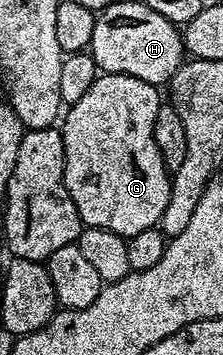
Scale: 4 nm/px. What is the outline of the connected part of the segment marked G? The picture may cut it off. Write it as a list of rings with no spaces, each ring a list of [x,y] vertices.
[[[101,74],[87,88],[87,93],[73,106],[64,111],[63,121],[59,129],[63,136],[63,148],[65,149],[65,183],[67,192],[71,192],[71,200],[75,200],[75,208],[81,217],[82,227],[90,226],[91,228],[107,228],[107,232],[115,232],[120,238],[128,239],[135,236],[135,232],[154,229],[160,223],[163,216],[163,208],[167,208],[169,199],[169,184],[171,181],[170,171],[166,170],[163,160],[159,156],[159,148],[155,148],[155,112],[163,104],[163,98],[160,98],[158,87],[147,84],[143,80],[135,80],[135,76],[123,76],[122,74]]]

